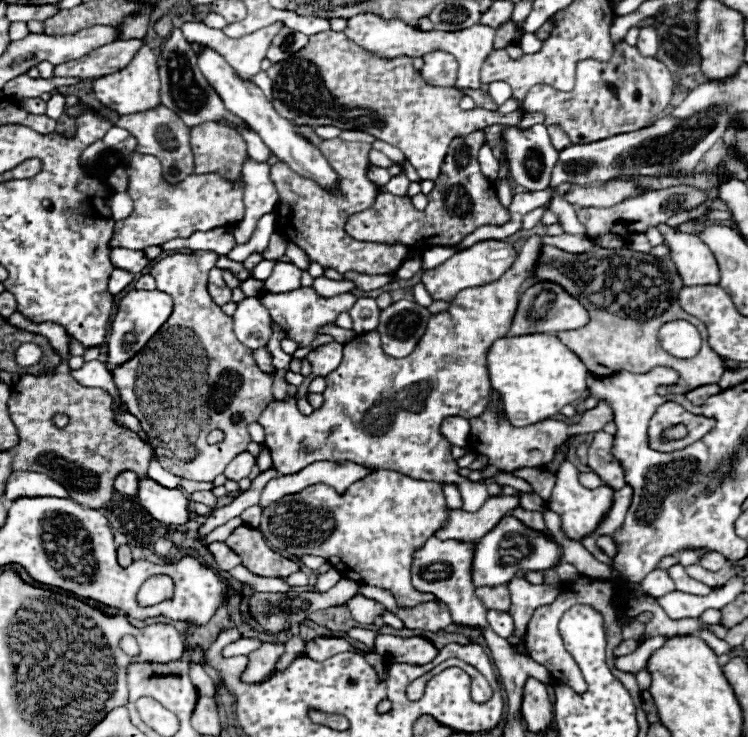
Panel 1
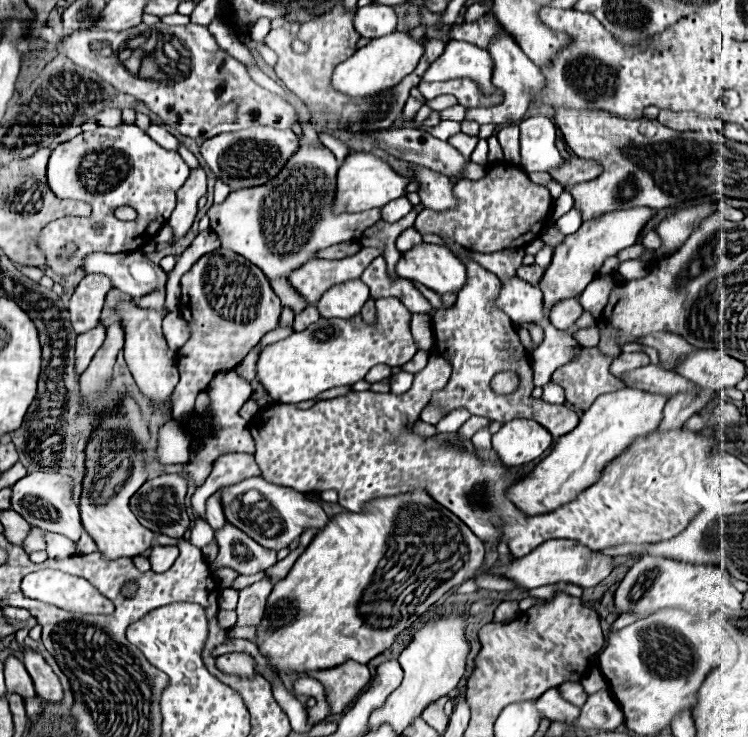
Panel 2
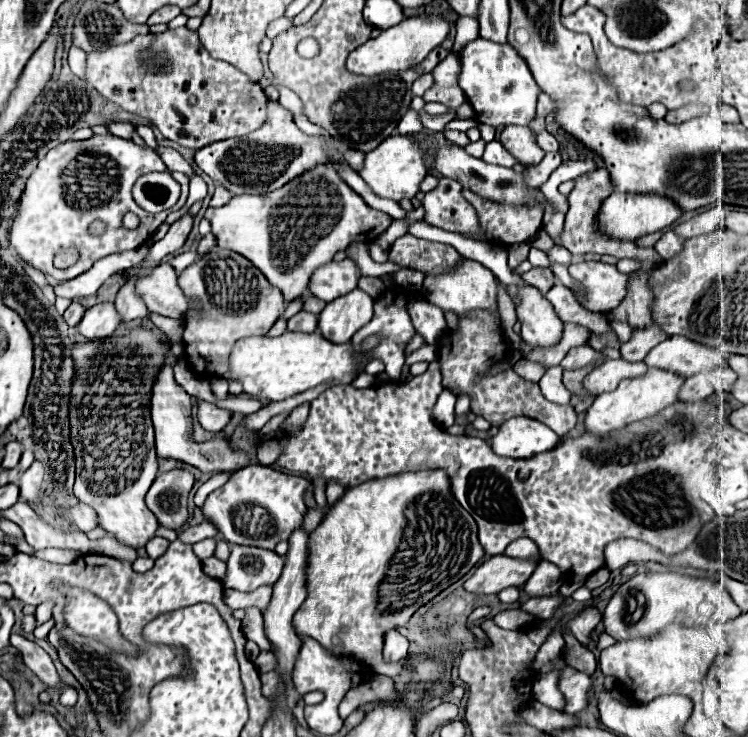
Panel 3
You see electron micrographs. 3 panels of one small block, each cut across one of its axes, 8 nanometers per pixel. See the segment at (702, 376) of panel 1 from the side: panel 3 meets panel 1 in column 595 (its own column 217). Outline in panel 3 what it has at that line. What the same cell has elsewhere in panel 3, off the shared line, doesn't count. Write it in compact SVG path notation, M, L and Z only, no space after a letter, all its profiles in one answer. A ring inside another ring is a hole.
M214 248L200 262L188 266L178 276L178 282L188 296L202 302L204 314L190 312L186 316L184 352L190 368L204 378L212 374L222 376L228 370L232 344L244 336L266 334L286 308L282 292L250 260L224 248Z

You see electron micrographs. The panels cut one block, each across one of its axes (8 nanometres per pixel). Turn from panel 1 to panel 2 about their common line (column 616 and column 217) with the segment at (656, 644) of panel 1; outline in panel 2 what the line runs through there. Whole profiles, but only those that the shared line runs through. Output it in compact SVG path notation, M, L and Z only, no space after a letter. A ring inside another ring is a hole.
M232 652L232 654L218 656L216 658L216 668L224 674L236 674L236 676L246 676L246 678L256 674L254 668L252 668L248 652Z

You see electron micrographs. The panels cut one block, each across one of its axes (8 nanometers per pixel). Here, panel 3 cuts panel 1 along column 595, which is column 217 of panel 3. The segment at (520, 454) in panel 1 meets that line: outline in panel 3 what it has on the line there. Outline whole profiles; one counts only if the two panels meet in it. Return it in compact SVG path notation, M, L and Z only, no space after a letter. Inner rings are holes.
M198 400L197 418L203 428L212 432L222 430L231 418L231 413L218 408L215 404Z

